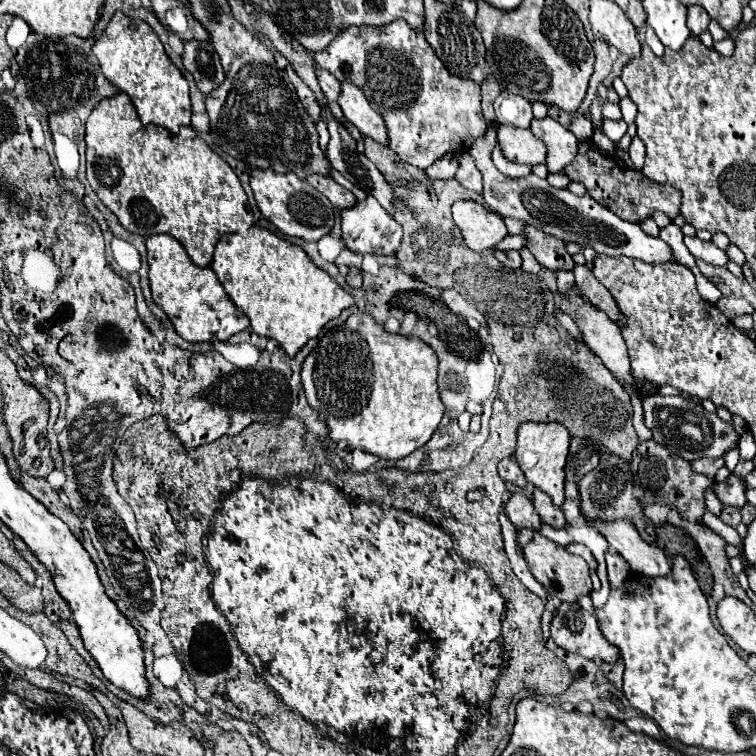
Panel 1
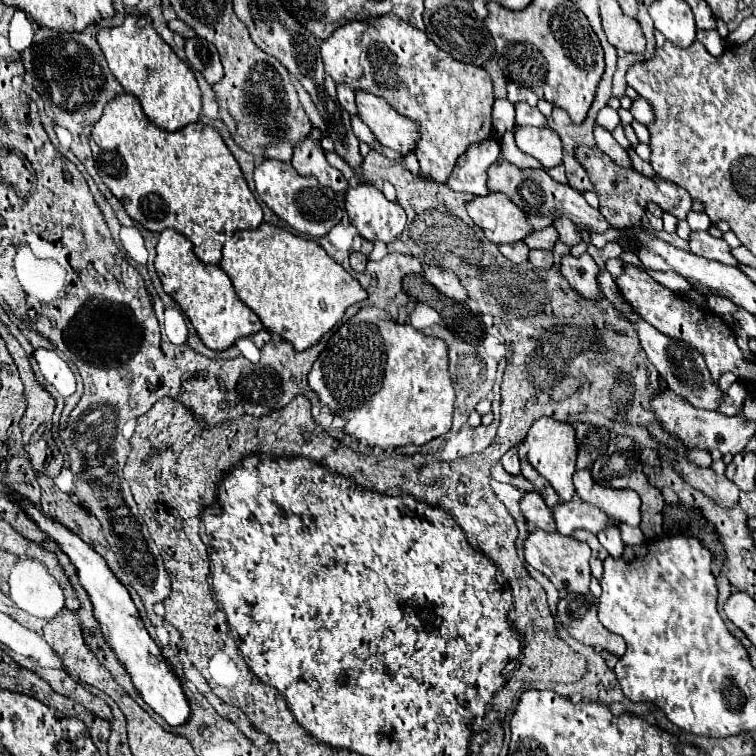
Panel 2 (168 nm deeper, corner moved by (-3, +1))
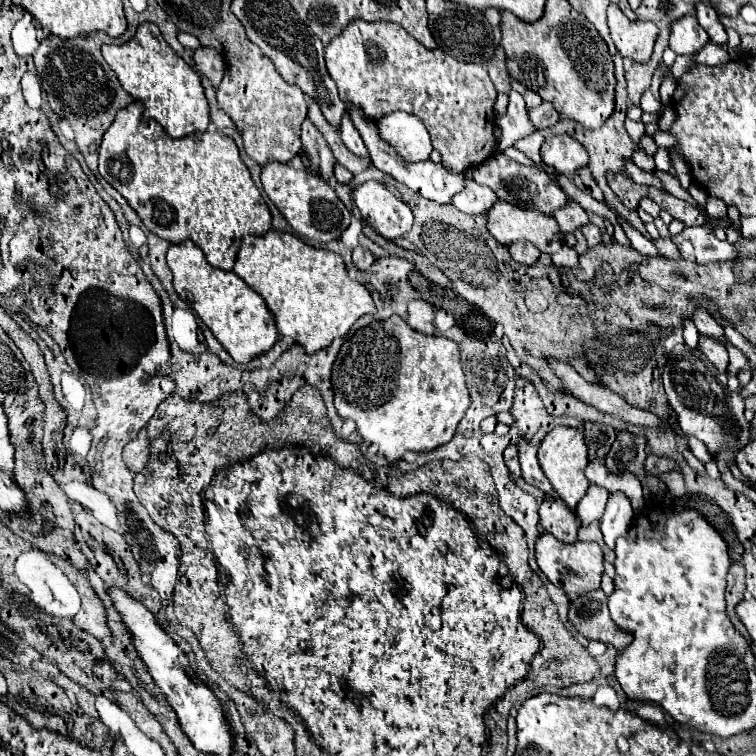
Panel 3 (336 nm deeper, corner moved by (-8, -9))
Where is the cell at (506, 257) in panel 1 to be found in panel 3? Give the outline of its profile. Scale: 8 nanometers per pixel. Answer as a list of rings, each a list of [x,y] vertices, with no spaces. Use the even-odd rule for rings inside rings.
[[[518,240],[516,244],[510,244],[510,254],[516,262],[524,262],[524,264],[534,264],[540,256],[540,250],[534,244],[524,244],[522,240]]]

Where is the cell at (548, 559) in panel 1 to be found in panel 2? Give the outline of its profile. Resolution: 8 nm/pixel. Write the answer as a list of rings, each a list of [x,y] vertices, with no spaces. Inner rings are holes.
[[[535,530],[529,534],[525,540],[525,560],[529,566],[545,574],[553,586],[561,592],[573,592],[573,594],[587,594],[589,592],[589,580],[591,580],[591,568],[589,568],[589,558],[591,558],[591,548],[583,542],[577,542],[569,536],[561,534],[547,534],[543,530]]]

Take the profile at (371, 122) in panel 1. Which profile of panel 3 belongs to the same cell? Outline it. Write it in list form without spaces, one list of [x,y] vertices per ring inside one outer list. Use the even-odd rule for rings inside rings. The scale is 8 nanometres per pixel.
[[[394,112],[378,122],[380,136],[396,148],[406,162],[422,162],[432,154],[430,134],[424,122],[406,112]]]

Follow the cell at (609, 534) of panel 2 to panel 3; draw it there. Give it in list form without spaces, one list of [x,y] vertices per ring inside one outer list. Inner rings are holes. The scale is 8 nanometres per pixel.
[[[612,492],[608,496],[608,504],[600,520],[600,528],[608,548],[614,548],[614,540],[628,532],[632,518],[634,518],[634,510],[630,506],[628,496],[624,496],[622,492]]]

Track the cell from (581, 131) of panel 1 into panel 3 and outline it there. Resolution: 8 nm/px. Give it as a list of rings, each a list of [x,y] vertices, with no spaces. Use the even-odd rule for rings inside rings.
[[[626,120],[626,130],[634,142],[644,136],[644,122],[642,120]]]

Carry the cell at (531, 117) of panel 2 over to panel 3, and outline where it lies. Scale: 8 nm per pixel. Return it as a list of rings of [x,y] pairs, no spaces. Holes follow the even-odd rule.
[[[510,90],[508,112],[506,112],[506,116],[496,120],[496,130],[494,130],[496,140],[498,140],[498,150],[506,150],[506,148],[514,146],[516,140],[532,134],[534,130],[536,128],[528,120],[528,114],[526,114],[524,98],[516,90]]]

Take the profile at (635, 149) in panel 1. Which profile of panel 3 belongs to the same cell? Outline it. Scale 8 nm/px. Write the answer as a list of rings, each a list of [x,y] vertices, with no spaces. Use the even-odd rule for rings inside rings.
[[[660,148],[660,150],[654,154],[654,160],[656,160],[656,166],[658,166],[658,170],[662,170],[662,172],[672,172],[672,164],[670,164],[668,150]]]

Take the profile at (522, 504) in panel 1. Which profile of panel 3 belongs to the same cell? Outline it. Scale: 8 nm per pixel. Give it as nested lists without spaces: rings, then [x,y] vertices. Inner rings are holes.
[[[546,498],[542,502],[540,524],[562,542],[576,542],[578,528],[582,526],[580,520],[576,520],[576,512],[572,512],[560,498]]]

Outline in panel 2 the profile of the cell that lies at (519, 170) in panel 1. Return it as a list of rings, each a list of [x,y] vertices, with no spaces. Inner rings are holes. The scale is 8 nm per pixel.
[[[513,130],[511,132],[505,132],[503,138],[501,138],[501,158],[519,166],[519,168],[541,168],[541,162],[523,154],[517,146],[515,146],[515,140],[513,140]]]

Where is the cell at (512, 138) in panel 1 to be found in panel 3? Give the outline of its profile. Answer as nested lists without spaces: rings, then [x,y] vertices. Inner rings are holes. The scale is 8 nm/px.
[[[568,134],[546,138],[540,152],[542,152],[542,160],[546,164],[556,168],[556,172],[566,174],[568,178],[574,176],[576,170],[580,170],[588,164],[586,148]]]

